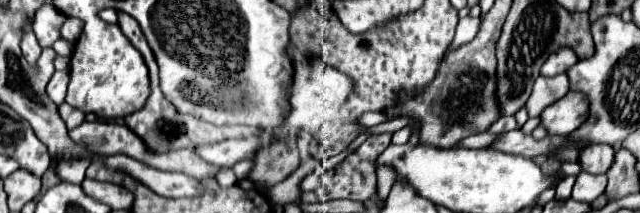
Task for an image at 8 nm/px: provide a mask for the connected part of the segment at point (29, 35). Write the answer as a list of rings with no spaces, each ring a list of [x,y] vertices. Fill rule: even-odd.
[[[31,25],[25,29],[23,41],[21,41],[21,49],[23,49],[23,55],[25,55],[27,63],[29,63],[31,67],[37,67],[37,59],[39,59],[39,55],[41,55],[41,47],[39,47],[35,35],[33,35]]]

